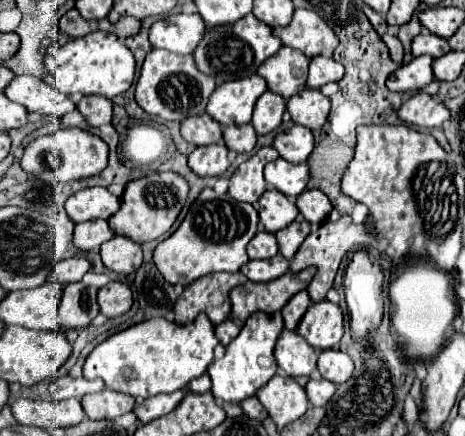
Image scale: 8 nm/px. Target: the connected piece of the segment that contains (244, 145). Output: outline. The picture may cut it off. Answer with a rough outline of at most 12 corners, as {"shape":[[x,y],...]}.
{"shape":[[252,124],[226,126],[228,150],[250,152],[256,146]]}

